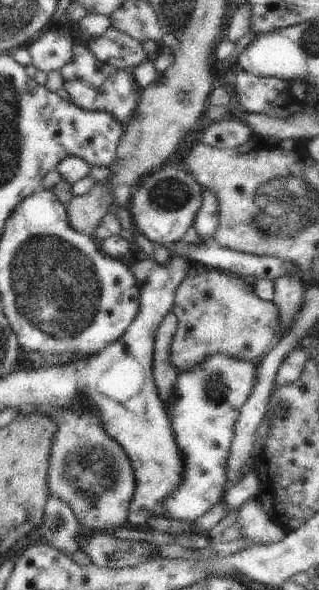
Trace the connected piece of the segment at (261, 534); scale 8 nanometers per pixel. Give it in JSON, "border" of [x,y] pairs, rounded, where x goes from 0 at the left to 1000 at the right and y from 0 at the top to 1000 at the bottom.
{"border":[[[799,842],[755,858],[743,886],[755,892],[759,908],[796,920],[856,922],[903,907],[900,898],[843,880]]]}

